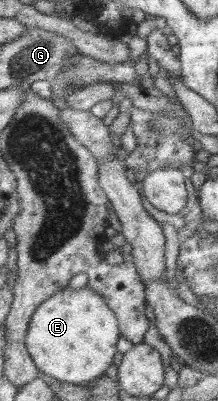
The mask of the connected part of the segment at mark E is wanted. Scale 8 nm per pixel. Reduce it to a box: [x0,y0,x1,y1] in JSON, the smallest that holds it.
[28,284,123,385]

